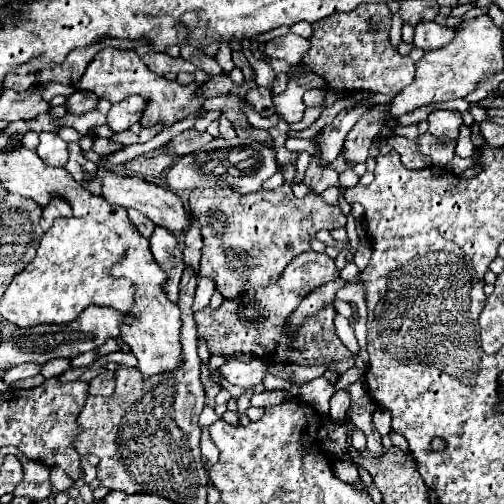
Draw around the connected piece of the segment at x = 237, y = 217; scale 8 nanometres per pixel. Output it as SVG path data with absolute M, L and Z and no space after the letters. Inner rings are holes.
M289 183L273 191L261 189L247 195L227 187L193 189L189 209L201 225L203 237L199 275L213 279L223 297L239 297L239 293L275 283L293 257L311 251L309 243L317 231L331 231L347 223L339 207L327 205L319 195L297 199Z

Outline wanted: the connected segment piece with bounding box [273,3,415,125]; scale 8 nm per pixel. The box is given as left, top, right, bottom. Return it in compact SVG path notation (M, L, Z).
M367 3L351 13L335 13L317 21L313 25L313 35L309 39L311 47L303 55L299 75L291 75L287 89L281 95L273 97L275 111L287 119L287 123L297 123L303 113L303 93L307 89L337 91L337 93L399 93L415 77L415 65L409 63L409 57L399 55L399 51L389 41L391 29L391 11L385 3Z

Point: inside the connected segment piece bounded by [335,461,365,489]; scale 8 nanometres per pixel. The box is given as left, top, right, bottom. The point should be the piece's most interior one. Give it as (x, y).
(347, 471)

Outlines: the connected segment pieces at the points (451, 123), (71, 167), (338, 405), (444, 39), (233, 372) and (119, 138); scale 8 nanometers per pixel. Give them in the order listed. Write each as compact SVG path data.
M433 111L429 115L429 133L435 137L457 139L463 127L463 117L459 111Z
M69 143L69 161L65 165L65 169L69 171L69 175L77 181L77 183L85 183L91 181L91 177L95 177L97 173L97 165L87 161L81 155L81 147L77 143Z
M341 389L333 395L331 399L331 419L337 419L339 423L345 419L345 411L349 409L349 403L351 403L351 395L347 389Z
M421 21L415 27L415 47L421 47L425 51L441 49L449 45L449 41L455 37L455 29L447 25L437 25L435 21Z
M253 359L251 363L241 363L241 361L227 361L225 365L219 367L219 373L223 379L227 379L231 385L237 387L253 387L263 381L267 363L261 359Z
M128 129L128 130L120 132L120 133L115 133L110 138L110 140L115 143L122 144L123 146L127 146L127 145L137 143L138 142L138 135Z

